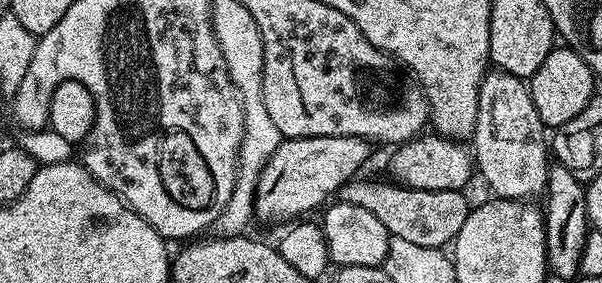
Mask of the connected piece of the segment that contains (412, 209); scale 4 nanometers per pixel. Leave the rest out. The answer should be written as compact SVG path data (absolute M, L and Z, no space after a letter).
M351 178L341 186L340 202L363 205L363 209L371 209L371 214L379 217L379 222L387 228L390 236L411 241L412 244L448 248L456 240L459 229L463 229L463 221L467 221L471 210L471 202L469 203L464 190L428 191L403 187L396 181L368 183L361 178Z

